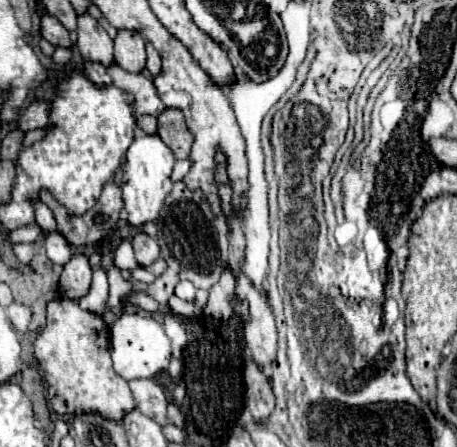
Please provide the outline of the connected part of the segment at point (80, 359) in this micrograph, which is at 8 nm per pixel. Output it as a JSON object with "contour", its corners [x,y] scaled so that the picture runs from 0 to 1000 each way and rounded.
{"contour":[[[136,667],[105,680],[105,720],[74,765],[74,801],[105,859],[105,899],[127,931],[184,922],[267,944],[298,913],[280,855],[245,828],[236,725],[223,707],[175,694],[166,671]]]}

